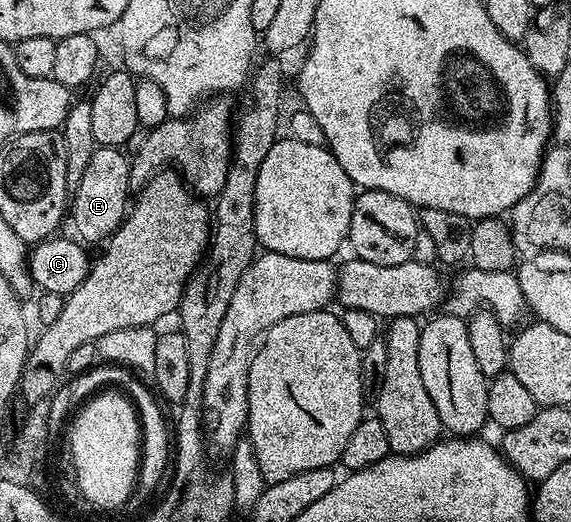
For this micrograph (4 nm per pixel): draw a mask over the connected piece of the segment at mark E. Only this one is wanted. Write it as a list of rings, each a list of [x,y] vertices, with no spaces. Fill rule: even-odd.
[[[100,145],[91,153],[91,162],[83,169],[83,177],[79,180],[79,189],[71,192],[71,202],[67,207],[67,215],[73,218],[76,238],[86,244],[104,244],[109,236],[117,231],[117,226],[125,220],[127,208],[131,203],[129,186],[130,156],[124,150]]]

